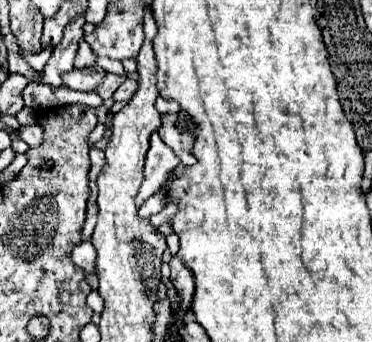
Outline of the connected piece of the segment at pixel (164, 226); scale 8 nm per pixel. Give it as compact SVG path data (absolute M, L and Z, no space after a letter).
M166 204L156 216L150 218L150 222L152 222L152 226L156 226L156 230L160 230L164 236L168 236L168 234L172 234L170 220L172 220L174 214L176 214L176 206L174 204Z

